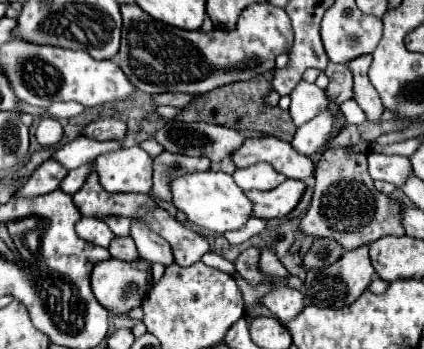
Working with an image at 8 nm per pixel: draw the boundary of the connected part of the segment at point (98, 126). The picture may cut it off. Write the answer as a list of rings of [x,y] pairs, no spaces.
[[[115,117],[111,119],[97,119],[91,121],[79,135],[95,139],[95,141],[107,141],[107,139],[123,139],[127,131],[127,125]]]

